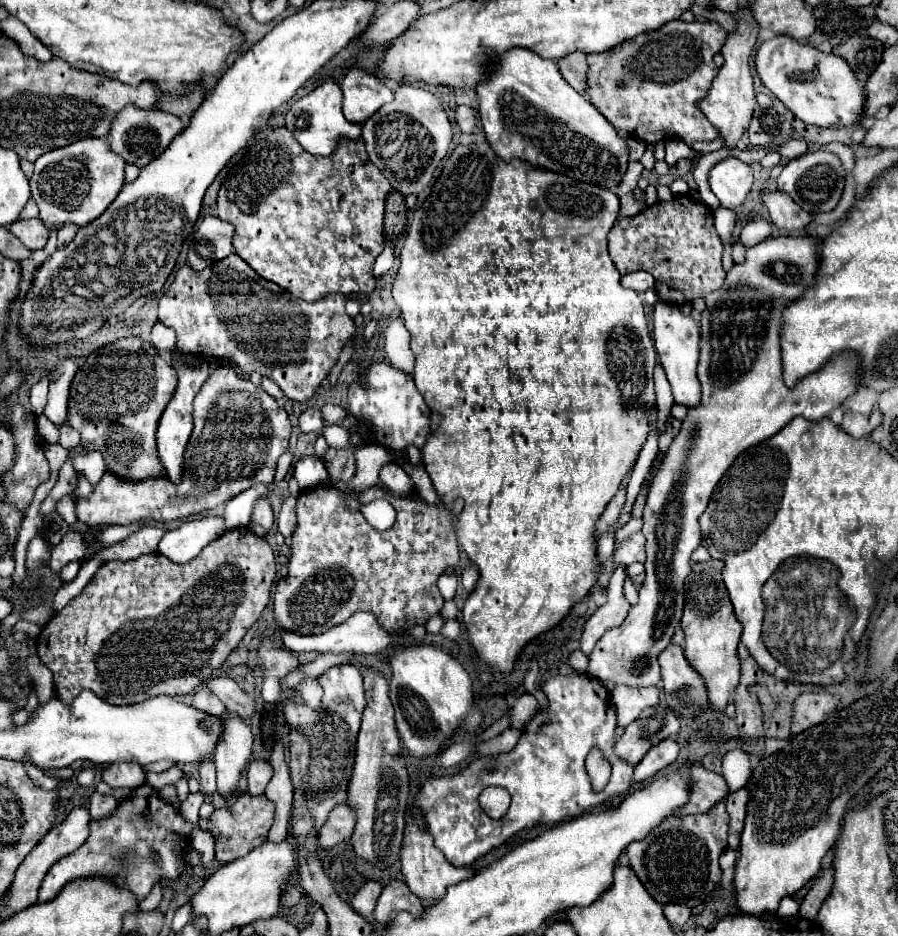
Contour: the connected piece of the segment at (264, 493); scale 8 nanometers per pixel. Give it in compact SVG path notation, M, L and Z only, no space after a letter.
M265 485L251 487L249 491L243 491L243 493L239 493L237 497L233 497L233 499L227 503L225 513L223 513L223 515L225 515L225 521L229 523L227 529L247 527L255 503L257 503L259 499L269 499L269 497L271 497L271 491L269 491Z

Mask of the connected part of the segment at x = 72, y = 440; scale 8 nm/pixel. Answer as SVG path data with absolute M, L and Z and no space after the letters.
M61 425L59 427L59 431L61 431L61 435L59 435L59 443L65 447L65 449L73 449L77 443L79 443L79 439L81 439L81 435L79 435L79 431L75 431L71 425Z

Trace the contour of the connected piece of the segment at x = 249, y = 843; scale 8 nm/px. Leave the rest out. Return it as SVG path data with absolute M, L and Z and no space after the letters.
M243 793L235 799L233 805L227 805L223 809L215 809L213 815L209 817L209 821L199 821L203 829L211 831L215 837L215 857L221 863L229 863L237 857L247 855L249 851L253 851L255 847L265 843L265 831L271 829L273 823L273 813L275 813L275 805L265 797L251 797L249 793Z

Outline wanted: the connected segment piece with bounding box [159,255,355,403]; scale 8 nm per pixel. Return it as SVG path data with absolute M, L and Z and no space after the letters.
M229 255L203 271L181 267L169 291L159 299L159 321L177 333L177 349L181 353L201 353L209 357L231 359L243 375L259 371L273 379L281 391L295 403L303 403L317 395L329 371L337 365L343 345L353 339L355 325L345 313L343 295L327 295L315 303L293 299L279 285L259 277L239 255Z

